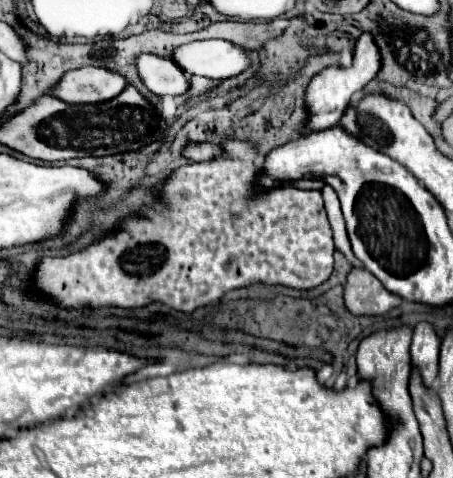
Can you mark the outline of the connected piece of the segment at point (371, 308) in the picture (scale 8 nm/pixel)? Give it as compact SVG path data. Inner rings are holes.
M353 268L345 284L345 306L353 314L387 314L399 306L401 298L391 294L381 282L365 268Z

